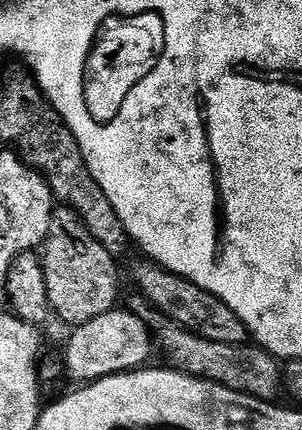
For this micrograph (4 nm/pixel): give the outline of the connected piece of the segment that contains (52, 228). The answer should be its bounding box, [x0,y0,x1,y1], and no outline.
[41,205,119,325]

